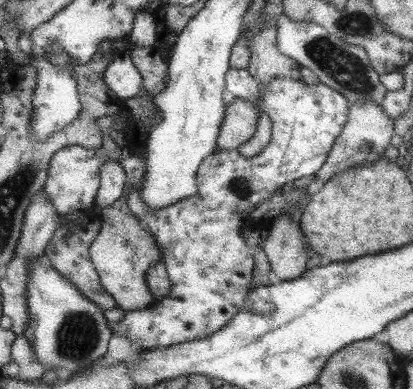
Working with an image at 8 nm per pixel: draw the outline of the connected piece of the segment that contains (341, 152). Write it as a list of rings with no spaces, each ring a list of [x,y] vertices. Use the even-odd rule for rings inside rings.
[[[371,100],[350,103],[347,123],[341,128],[341,133],[333,140],[325,162],[313,174],[313,178],[324,183],[338,172],[344,172],[353,166],[370,164],[382,158],[384,150],[394,143],[392,121],[381,111],[379,105],[374,104]]]

